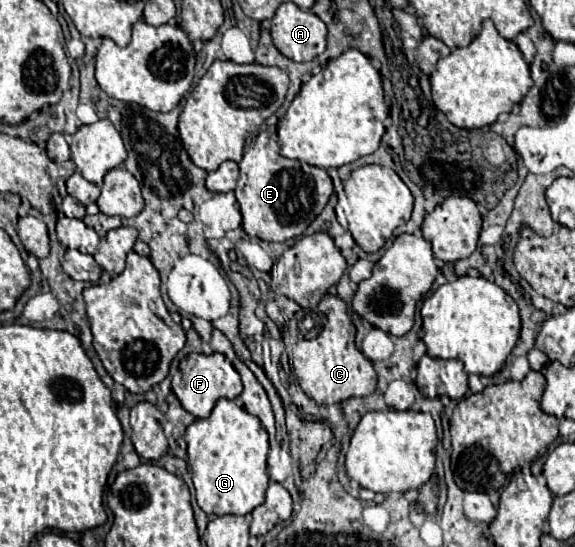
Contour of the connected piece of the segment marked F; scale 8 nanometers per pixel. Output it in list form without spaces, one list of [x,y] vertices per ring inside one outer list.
[[[213,352],[213,354],[189,354],[181,360],[179,372],[173,376],[173,392],[179,398],[181,406],[191,412],[195,418],[207,418],[219,398],[235,400],[243,390],[241,376],[233,368],[233,364],[227,360],[225,354]]]

